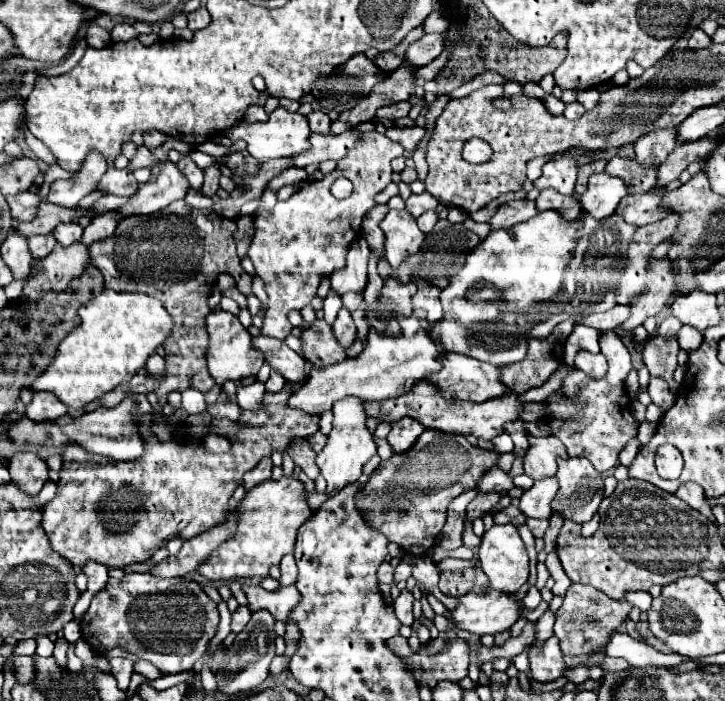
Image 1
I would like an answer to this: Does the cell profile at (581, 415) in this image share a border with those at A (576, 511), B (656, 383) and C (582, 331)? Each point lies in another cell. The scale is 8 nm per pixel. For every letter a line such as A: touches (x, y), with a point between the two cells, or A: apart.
A: touches (588, 459)
B: apart
C: touches (598, 342)

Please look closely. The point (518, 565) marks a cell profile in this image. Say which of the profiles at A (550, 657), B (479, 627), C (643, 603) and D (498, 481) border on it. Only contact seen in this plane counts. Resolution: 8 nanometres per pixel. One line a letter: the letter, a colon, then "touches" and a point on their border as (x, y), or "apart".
A: apart
B: touches (500, 591)
C: apart
D: apart

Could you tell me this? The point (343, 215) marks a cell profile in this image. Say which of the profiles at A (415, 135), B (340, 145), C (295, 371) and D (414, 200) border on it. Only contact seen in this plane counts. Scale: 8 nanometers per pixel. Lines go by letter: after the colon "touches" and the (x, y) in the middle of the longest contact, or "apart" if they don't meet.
A: touches (395, 141)
B: touches (351, 149)
C: touches (272, 336)
D: apart

